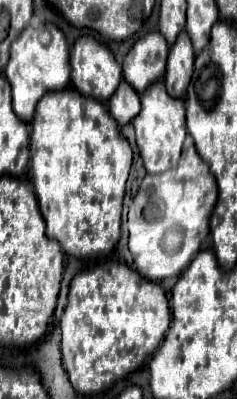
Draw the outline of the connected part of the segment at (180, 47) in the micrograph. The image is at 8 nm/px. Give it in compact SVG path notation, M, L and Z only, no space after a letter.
M182 30L176 38L176 42L170 46L170 54L168 54L168 66L166 66L166 88L170 92L170 96L174 98L182 98L190 76L192 76L192 68L194 68L194 48L192 42L186 34L186 30Z

